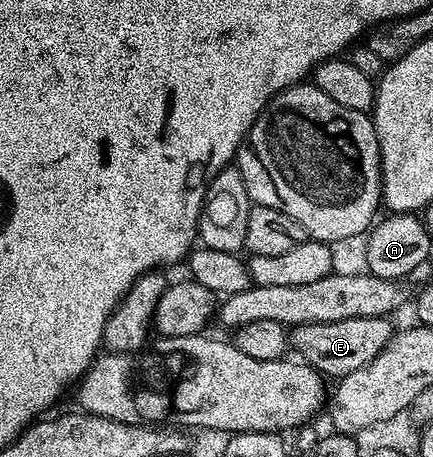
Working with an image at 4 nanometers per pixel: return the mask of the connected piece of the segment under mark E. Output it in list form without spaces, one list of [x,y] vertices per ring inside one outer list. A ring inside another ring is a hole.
[[[384,315],[351,317],[347,321],[330,323],[302,323],[291,331],[291,343],[302,360],[320,371],[322,376],[340,377],[363,369],[387,346],[395,334],[394,320]]]

